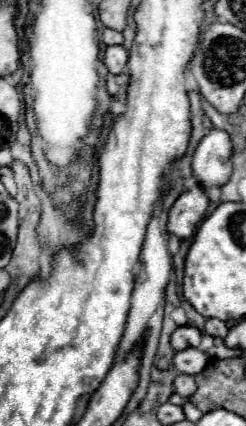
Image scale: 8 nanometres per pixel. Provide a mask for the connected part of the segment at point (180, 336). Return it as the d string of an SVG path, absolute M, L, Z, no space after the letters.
M184 325L172 333L170 345L174 347L174 351L182 351L186 347L200 347L200 339L202 339L202 333L196 327Z

